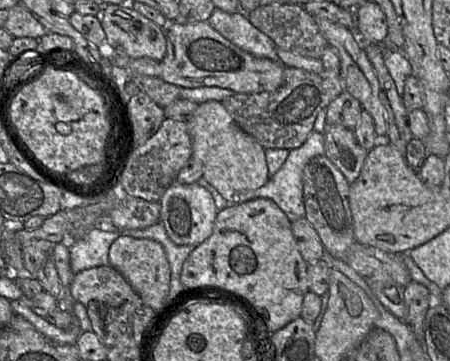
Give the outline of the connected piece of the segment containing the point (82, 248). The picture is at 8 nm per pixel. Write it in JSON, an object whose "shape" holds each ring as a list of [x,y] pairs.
{"shape":[[[92,228],[84,237],[68,241],[73,273],[108,265],[109,248],[120,235],[120,232]]]}

